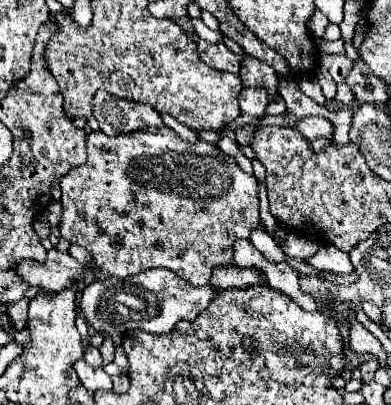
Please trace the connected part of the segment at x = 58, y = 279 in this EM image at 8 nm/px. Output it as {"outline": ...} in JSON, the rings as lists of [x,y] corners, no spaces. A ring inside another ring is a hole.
{"outline":[[[56,249],[48,251],[46,261],[22,261],[16,265],[20,279],[28,285],[42,287],[46,291],[66,289],[74,279],[82,281],[82,265],[72,259],[68,253],[60,253]]]}

